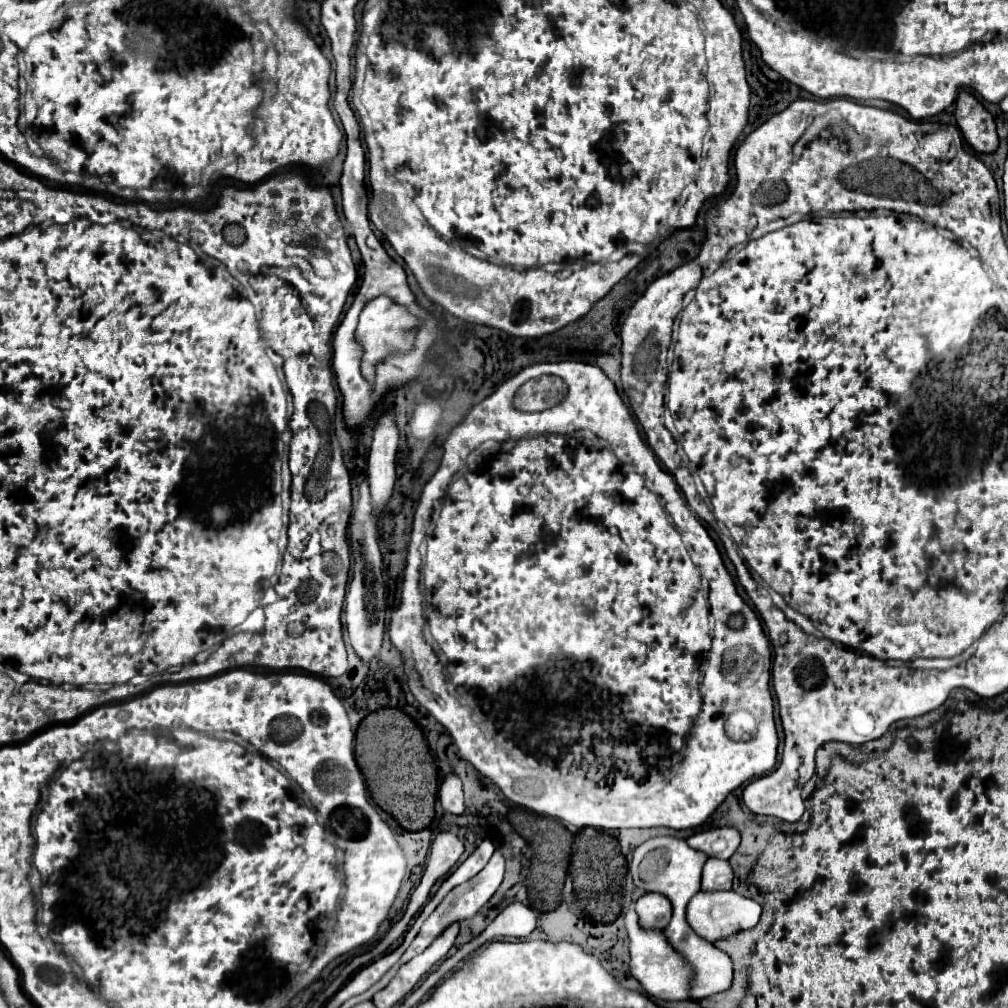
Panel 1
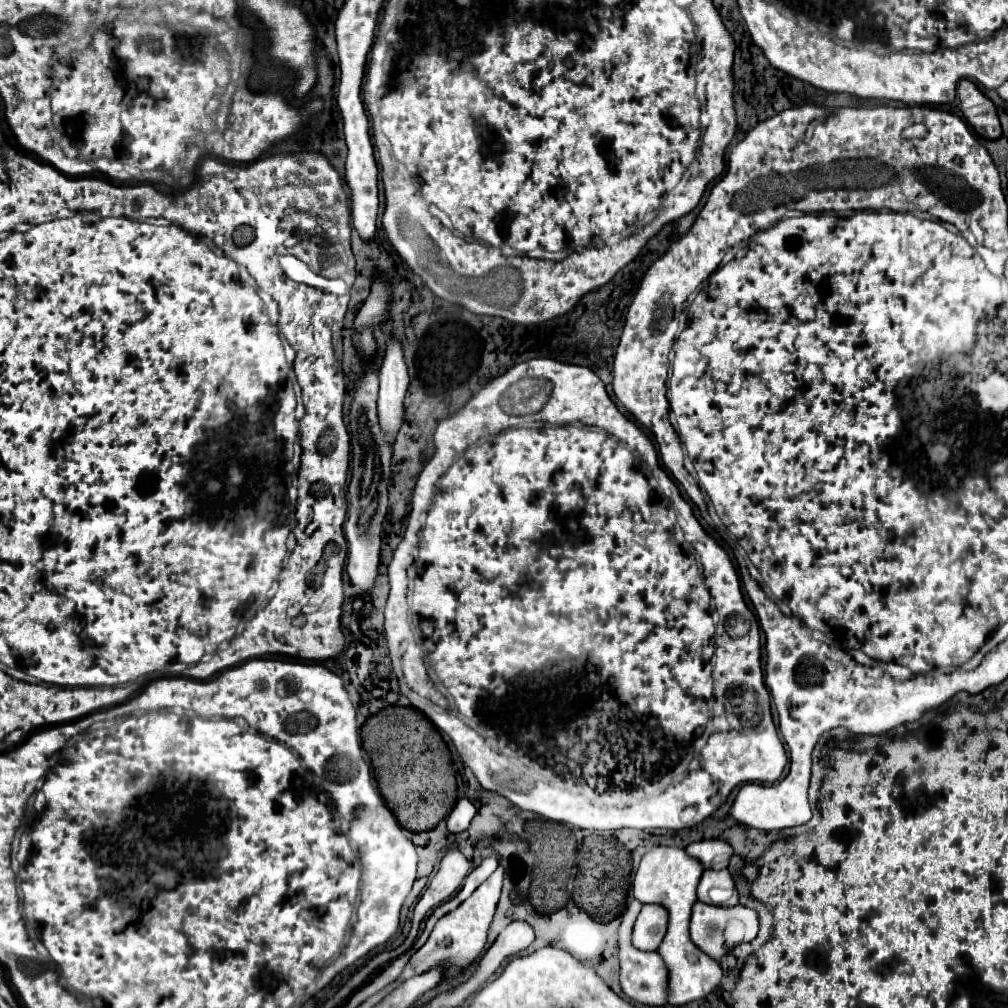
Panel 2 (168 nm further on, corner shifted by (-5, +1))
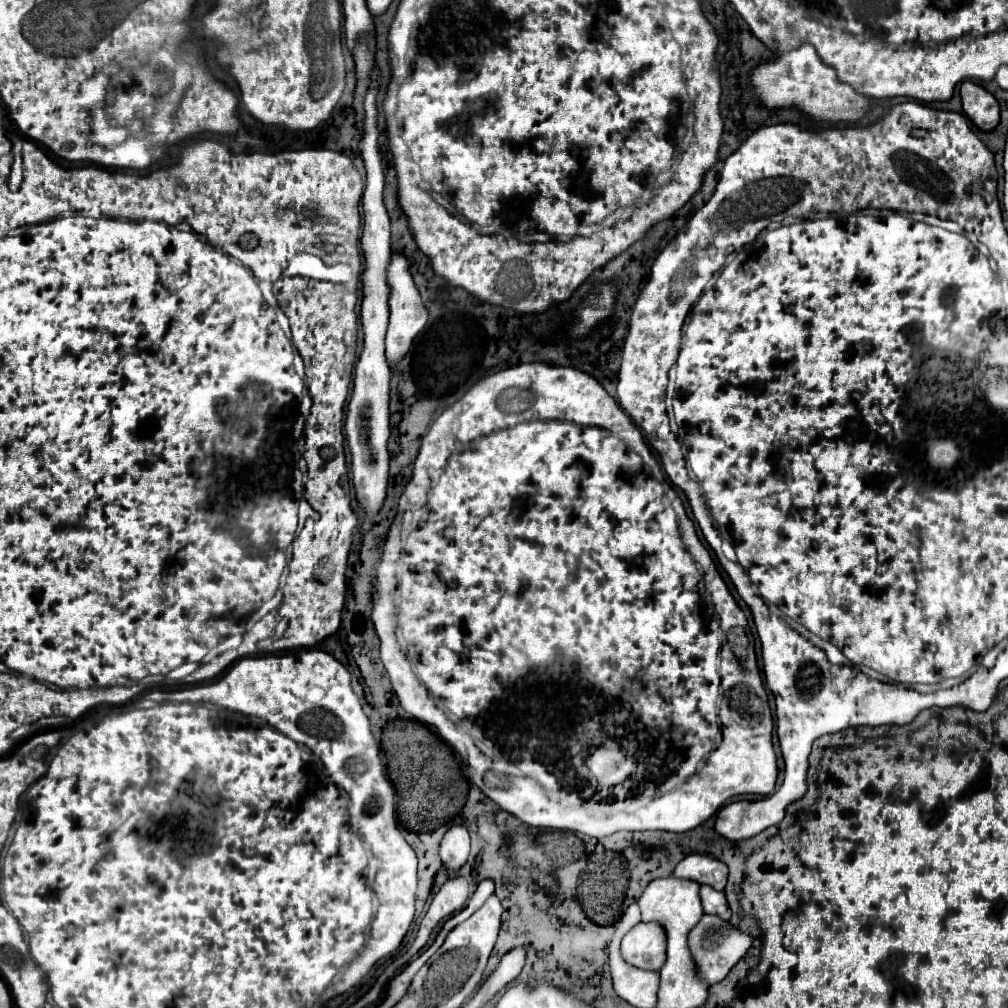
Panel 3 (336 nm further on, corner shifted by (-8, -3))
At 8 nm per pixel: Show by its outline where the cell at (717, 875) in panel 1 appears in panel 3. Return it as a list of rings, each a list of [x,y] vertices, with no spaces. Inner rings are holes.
[[[701,886],[701,902],[703,902],[705,914],[713,914],[713,916],[719,916],[723,920],[729,920],[731,910],[727,906],[727,900],[725,900],[723,892],[715,892],[707,886]]]

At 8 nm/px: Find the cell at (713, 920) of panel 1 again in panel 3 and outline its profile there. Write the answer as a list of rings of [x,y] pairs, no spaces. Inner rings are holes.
[[[705,914],[699,920],[699,924],[689,932],[689,950],[693,954],[697,974],[709,986],[721,982],[729,974],[729,970],[739,962],[739,958],[749,950],[749,946],[751,946],[749,934],[735,930],[733,926],[729,926],[729,922],[723,922],[717,916]]]

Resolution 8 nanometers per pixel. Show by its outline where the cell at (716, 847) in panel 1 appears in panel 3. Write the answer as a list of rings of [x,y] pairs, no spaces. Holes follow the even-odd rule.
[[[689,854],[675,866],[673,876],[707,884],[715,890],[725,890],[727,866],[721,860],[715,860],[707,854]]]

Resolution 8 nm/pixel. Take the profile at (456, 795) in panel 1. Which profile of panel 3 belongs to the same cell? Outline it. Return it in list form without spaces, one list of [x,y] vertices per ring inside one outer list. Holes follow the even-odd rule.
[[[453,826],[441,842],[441,864],[447,872],[457,872],[469,858],[469,832],[465,826]]]

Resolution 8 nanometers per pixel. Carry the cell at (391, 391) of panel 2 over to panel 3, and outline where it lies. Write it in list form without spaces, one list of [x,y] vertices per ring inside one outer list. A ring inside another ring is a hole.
[[[393,250],[389,264],[387,264],[387,286],[389,286],[389,328],[387,328],[387,362],[397,364],[407,348],[411,346],[413,338],[423,330],[427,322],[427,308],[423,306],[423,300],[419,296],[419,290],[413,282],[413,276],[409,272],[409,260],[403,252]]]

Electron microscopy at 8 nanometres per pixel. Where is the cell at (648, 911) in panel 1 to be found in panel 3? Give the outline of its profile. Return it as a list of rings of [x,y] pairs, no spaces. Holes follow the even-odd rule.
[[[639,922],[621,940],[621,956],[627,964],[659,972],[665,964],[665,936],[657,924]]]

